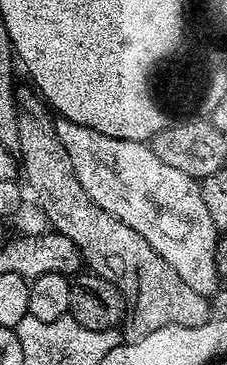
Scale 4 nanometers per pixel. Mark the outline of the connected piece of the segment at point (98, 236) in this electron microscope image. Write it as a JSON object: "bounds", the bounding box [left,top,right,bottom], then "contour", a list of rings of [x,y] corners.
{"bounds":[17,87,211,340],"contour":[[[32,87],[17,88],[17,110],[19,112],[19,168],[23,173],[23,180],[25,176],[24,183],[32,195],[33,192],[37,195],[46,218],[53,223],[50,224],[52,231],[71,238],[88,271],[110,280],[121,292],[121,297],[125,299],[124,339],[147,340],[151,334],[155,334],[155,330],[163,330],[167,326],[206,324],[211,318],[210,301],[204,296],[195,294],[195,290],[191,290],[191,286],[187,286],[187,282],[183,282],[183,278],[179,278],[179,274],[175,274],[175,270],[171,270],[171,266],[167,266],[167,262],[163,262],[163,258],[155,254],[147,238],[135,234],[135,230],[131,230],[127,222],[119,222],[119,218],[107,214],[107,210],[91,202],[83,186],[79,186],[79,178],[75,178],[75,166],[71,166],[71,157],[67,155],[67,150],[63,150],[63,142],[59,142],[59,134],[55,134],[54,115]]]}

